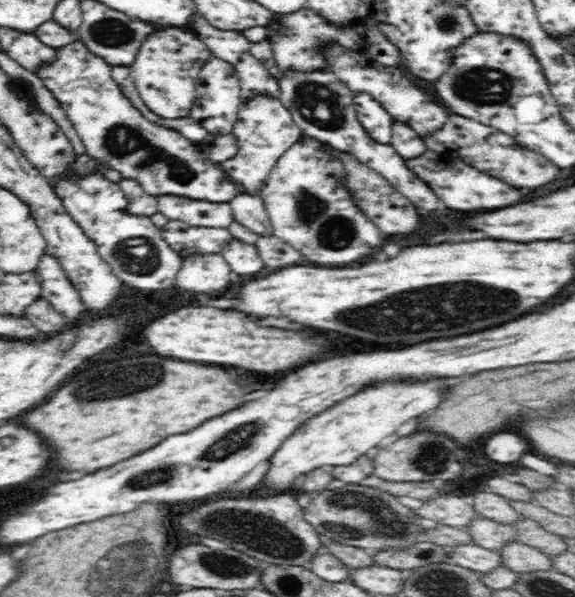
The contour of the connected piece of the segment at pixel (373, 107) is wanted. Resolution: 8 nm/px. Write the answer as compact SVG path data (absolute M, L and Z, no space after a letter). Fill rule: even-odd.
M367 93L354 95L354 107L359 122L375 142L388 145L391 139L391 125L393 117Z

